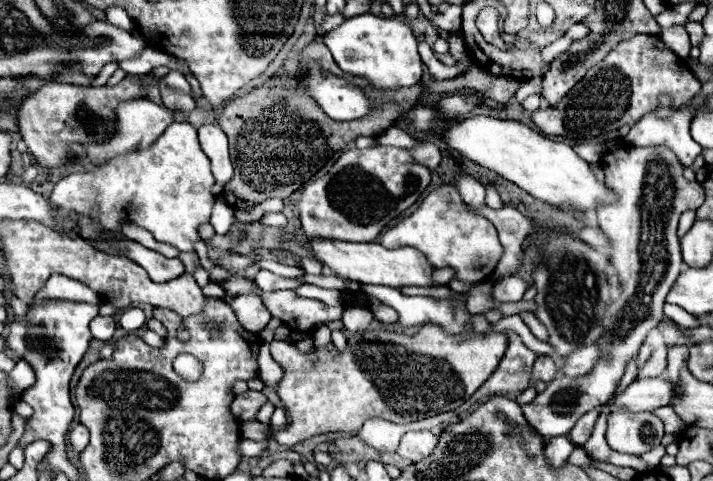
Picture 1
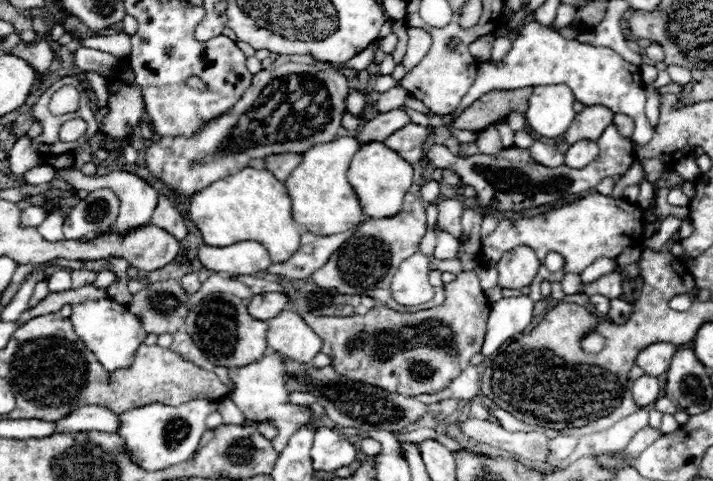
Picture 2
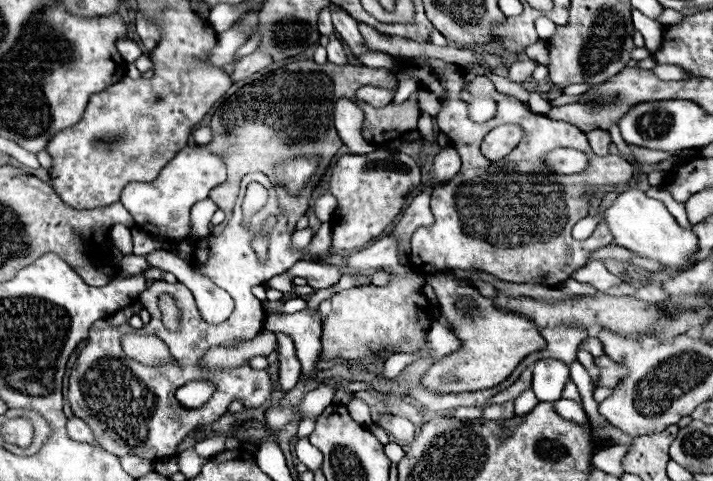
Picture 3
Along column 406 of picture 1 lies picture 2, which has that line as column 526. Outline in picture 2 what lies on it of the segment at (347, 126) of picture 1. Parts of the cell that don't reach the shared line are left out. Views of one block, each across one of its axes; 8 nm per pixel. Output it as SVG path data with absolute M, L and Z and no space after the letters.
M530 86L516 90L490 90L484 96L480 96L470 108L466 108L458 116L458 120L452 122L452 126L460 130L480 132L490 124L504 120L510 110L524 114L528 108L530 94L532 94Z

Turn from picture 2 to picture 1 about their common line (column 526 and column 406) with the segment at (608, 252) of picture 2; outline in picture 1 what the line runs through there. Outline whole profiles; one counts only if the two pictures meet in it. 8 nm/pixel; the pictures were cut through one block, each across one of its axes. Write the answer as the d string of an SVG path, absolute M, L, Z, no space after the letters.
M444 184L430 192L412 216L386 230L378 242L384 248L418 248L432 268L452 268L454 278L462 282L486 280L502 256L496 228L486 218L472 214L470 210L462 210L462 198L454 184Z

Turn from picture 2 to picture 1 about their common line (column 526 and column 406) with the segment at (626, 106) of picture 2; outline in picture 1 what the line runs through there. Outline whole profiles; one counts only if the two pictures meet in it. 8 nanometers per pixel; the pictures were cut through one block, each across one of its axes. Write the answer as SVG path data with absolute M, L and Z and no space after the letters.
M374 14L354 16L324 34L324 44L330 48L336 64L344 72L362 76L376 88L392 90L398 86L414 86L422 78L422 60L418 54L416 36L410 26L398 18L378 18Z

